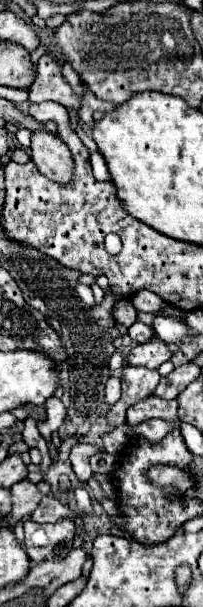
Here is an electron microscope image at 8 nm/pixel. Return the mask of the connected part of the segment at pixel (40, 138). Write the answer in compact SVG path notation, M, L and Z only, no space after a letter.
M40 130L32 134L32 162L50 180L68 184L74 174L74 160L68 146L52 132Z

